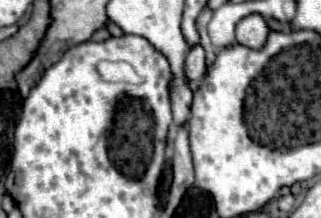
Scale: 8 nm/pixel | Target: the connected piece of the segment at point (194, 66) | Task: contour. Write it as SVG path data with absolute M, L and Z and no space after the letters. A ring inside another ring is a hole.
M197 44L195 48L191 48L187 52L187 60L185 60L185 76L187 80L199 80L205 74L205 52L203 48Z

